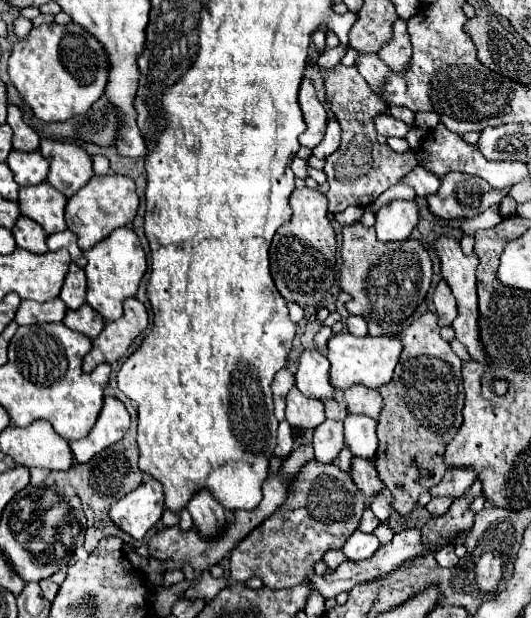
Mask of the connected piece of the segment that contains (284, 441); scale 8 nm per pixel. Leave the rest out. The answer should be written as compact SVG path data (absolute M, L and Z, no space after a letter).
M282 421L278 427L278 445L274 455L278 459L288 459L294 449L294 429L288 425L288 421Z

